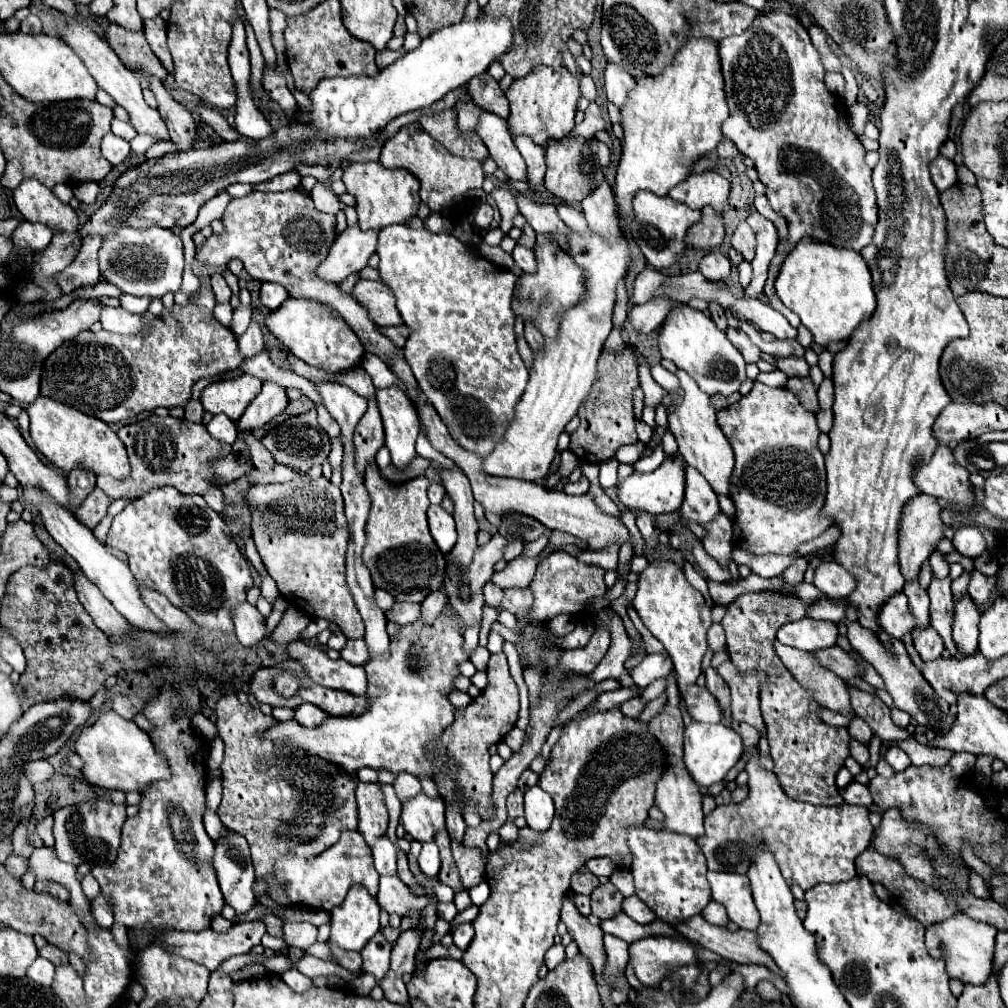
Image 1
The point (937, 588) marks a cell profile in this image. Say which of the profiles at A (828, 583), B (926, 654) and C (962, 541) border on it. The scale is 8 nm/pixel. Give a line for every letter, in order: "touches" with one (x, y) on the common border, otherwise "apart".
A: apart
B: touches (939, 635)
C: apart

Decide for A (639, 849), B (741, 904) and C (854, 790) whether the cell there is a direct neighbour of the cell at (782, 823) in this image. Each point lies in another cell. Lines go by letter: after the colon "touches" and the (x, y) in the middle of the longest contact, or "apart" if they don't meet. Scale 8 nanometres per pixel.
A: touches (702, 854)
B: touches (727, 871)
C: touches (856, 804)

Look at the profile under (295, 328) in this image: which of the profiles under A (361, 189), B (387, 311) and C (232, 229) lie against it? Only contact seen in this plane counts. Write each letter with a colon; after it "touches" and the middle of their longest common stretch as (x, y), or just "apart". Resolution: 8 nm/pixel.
A: apart
B: apart
C: touches (337, 313)

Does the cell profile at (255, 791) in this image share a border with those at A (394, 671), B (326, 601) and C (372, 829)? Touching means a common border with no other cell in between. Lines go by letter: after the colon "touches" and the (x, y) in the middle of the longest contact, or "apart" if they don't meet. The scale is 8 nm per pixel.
A: touches (305, 750)
B: apart
C: touches (357, 805)

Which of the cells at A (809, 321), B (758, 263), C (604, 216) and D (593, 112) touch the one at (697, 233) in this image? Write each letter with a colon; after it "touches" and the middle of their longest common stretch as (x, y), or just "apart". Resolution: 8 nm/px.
A: apart
B: apart
C: apart
D: apart

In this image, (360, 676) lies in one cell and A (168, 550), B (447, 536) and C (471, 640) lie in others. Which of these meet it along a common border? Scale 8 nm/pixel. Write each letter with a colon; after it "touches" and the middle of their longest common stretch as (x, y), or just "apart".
A: apart
B: apart
C: apart

